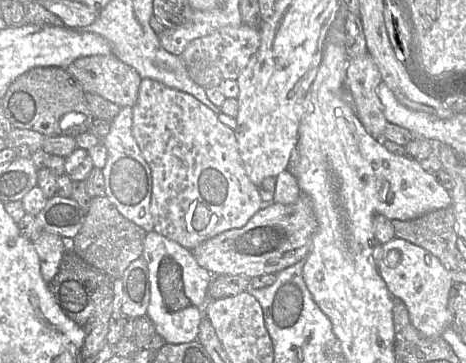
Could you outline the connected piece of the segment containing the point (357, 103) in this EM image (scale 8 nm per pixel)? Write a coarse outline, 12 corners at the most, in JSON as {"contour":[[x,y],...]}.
{"contour":[[369,53],[349,59],[346,88],[366,131],[389,123],[377,94],[381,74]]}

